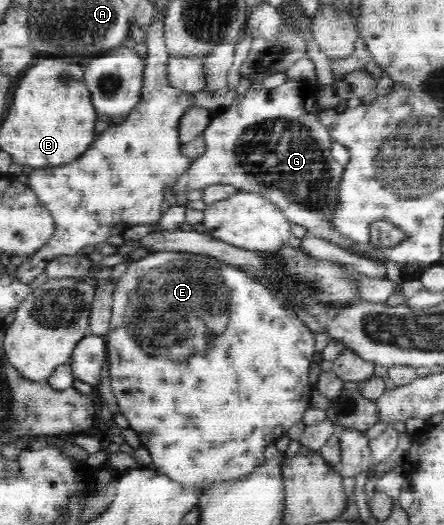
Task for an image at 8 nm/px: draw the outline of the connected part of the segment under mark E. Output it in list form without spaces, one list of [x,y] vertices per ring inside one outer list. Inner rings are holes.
[[[149,252],[139,260],[131,260],[124,274],[117,280],[113,294],[110,332],[106,334],[111,387],[119,412],[127,418],[129,427],[138,435],[141,446],[150,452],[151,464],[156,471],[166,473],[178,483],[198,485],[199,491],[203,493],[216,482],[232,482],[252,474],[256,466],[260,466],[265,460],[266,444],[275,443],[294,424],[303,420],[303,414],[311,406],[311,392],[314,389],[308,381],[308,371],[315,353],[315,334],[290,307],[278,301],[274,293],[247,271],[214,257],[190,252]]]

